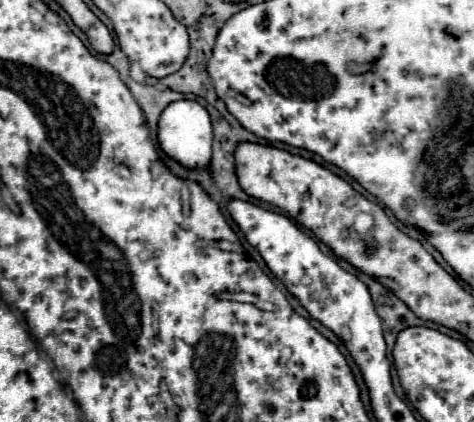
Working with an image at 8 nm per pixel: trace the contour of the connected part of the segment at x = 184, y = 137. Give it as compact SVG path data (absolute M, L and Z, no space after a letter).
M174 101L170 103L158 121L158 141L166 155L176 159L188 169L206 167L212 159L212 123L208 111L196 101Z

